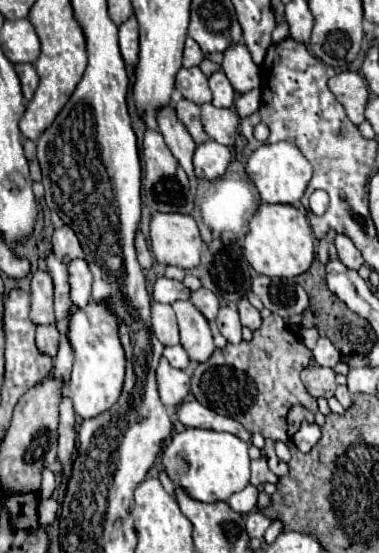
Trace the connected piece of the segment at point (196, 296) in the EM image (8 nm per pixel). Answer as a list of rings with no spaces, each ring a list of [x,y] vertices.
[[[208,289],[192,291],[190,301],[194,303],[194,307],[196,307],[208,321],[214,321],[214,319],[216,319],[216,313],[218,313],[218,297],[212,295],[212,291],[208,291]]]

